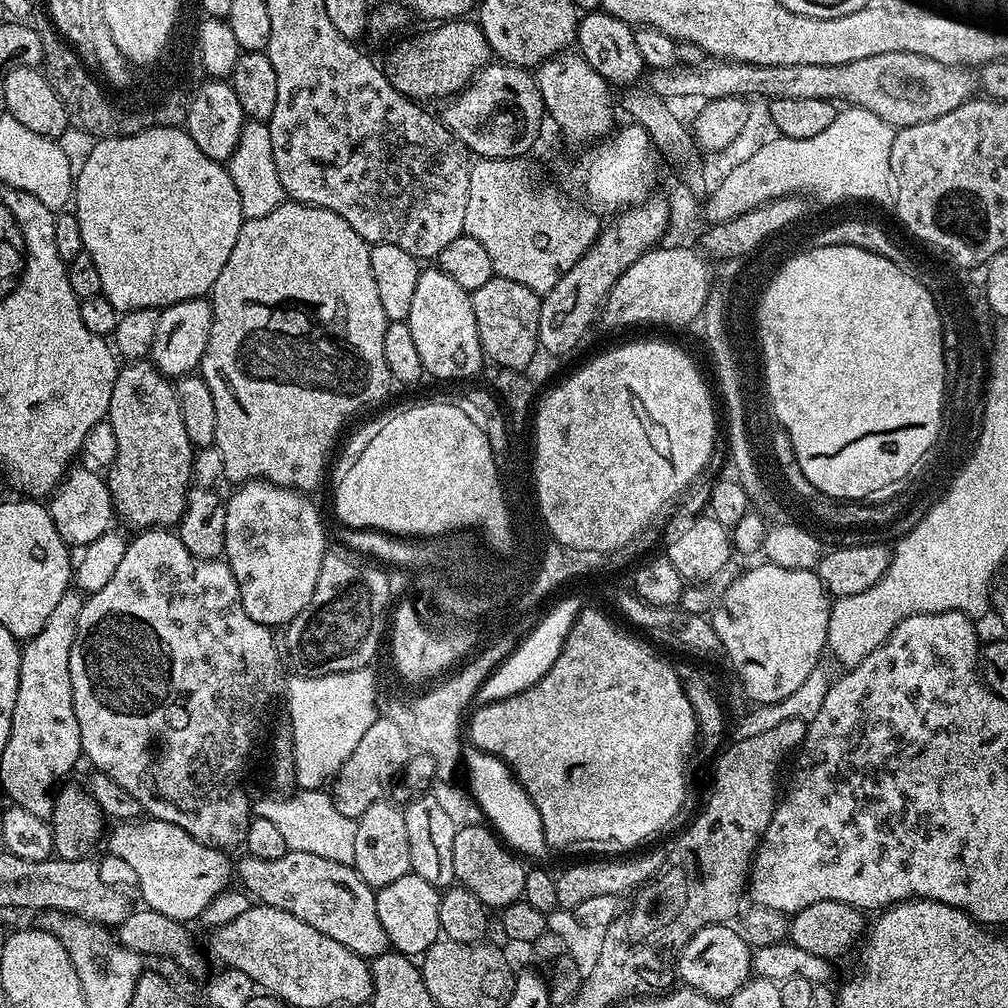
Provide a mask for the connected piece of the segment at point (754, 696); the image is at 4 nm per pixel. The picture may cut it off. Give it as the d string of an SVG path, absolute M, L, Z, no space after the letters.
M761 562L757 568L752 568L741 574L737 580L726 590L726 594L722 597L721 602L710 613L710 621L713 630L717 632L720 639L720 647L723 655L728 655L728 660L732 663L732 668L736 671L736 676L740 679L740 684L744 687L746 695L752 699L753 705L758 704L777 704L786 698L790 698L794 694L794 690L798 690L798 686L802 686L802 682L806 682L806 678L810 678L812 672L817 671L820 655L825 655L826 645L828 643L828 609L830 607L830 597L828 589L824 587L819 575L815 571L806 569L783 569L782 566L774 565L769 562Z

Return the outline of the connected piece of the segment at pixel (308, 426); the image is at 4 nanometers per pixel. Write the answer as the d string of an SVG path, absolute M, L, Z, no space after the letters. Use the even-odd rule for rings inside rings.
M283 202L276 209L271 210L270 214L260 217L257 220L245 219L244 225L238 230L238 242L234 242L234 250L230 250L230 258L226 258L226 266L222 266L222 274L214 282L210 293L210 303L212 306L212 325L210 326L210 338L206 342L206 350L200 359L198 375L210 386L210 394L214 398L214 411L218 417L218 426L216 427L215 448L221 452L222 466L224 467L225 481L233 480L233 485L239 486L247 484L250 480L266 480L270 484L276 484L279 488L294 488L298 492L305 494L311 493L311 488L316 488L324 480L324 467L328 464L328 451L332 448L332 443L336 440L336 435L340 432L340 427L355 414L359 408L364 408L367 404L372 404L375 400L380 400L388 392L390 377L388 367L386 366L386 354L382 354L382 341L386 339L386 326L389 324L386 318L386 310L382 310L382 301L378 295L378 285L374 283L374 270L370 270L370 254L372 253L370 245L346 222L346 218L338 218L325 208L319 208L313 204L297 204L295 202Z

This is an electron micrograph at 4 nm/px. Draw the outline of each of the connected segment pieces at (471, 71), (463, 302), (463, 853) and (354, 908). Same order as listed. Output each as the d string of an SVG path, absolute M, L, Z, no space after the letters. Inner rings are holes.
M464 18L445 21L420 36L398 43L382 60L382 67L394 90L417 102L426 98L448 98L463 91L465 85L489 63L491 48L479 23Z
M428 266L421 271L418 286L414 286L407 322L410 335L414 338L414 347L429 377L468 380L479 374L480 367L482 372L486 357L478 338L478 322L474 318L471 295L462 290L462 286L458 286L458 282L454 282L454 278L450 278L450 274L446 274L439 266Z
M487 823L457 827L454 834L454 874L489 910L503 910L524 895L529 869ZM496 908L496 909L495 909Z
M288 851L282 858L267 860L254 858L244 854L234 864L234 872L241 880L243 891L253 901L265 904L278 910L286 910L286 914L294 914L294 918L302 918L314 930L326 934L326 938L334 938L334 942L342 942L346 950L354 950L354 954L365 958L375 958L389 951L390 945L386 938L386 930L382 930L382 922L378 922L376 913L376 894L351 864L339 864L328 858L320 858L317 854Z

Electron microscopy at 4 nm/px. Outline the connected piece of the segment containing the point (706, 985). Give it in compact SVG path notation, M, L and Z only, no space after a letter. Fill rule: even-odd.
M711 924L682 950L678 961L678 976L687 987L706 994L715 1000L727 1001L753 975L753 949L744 941L743 935L728 924Z

